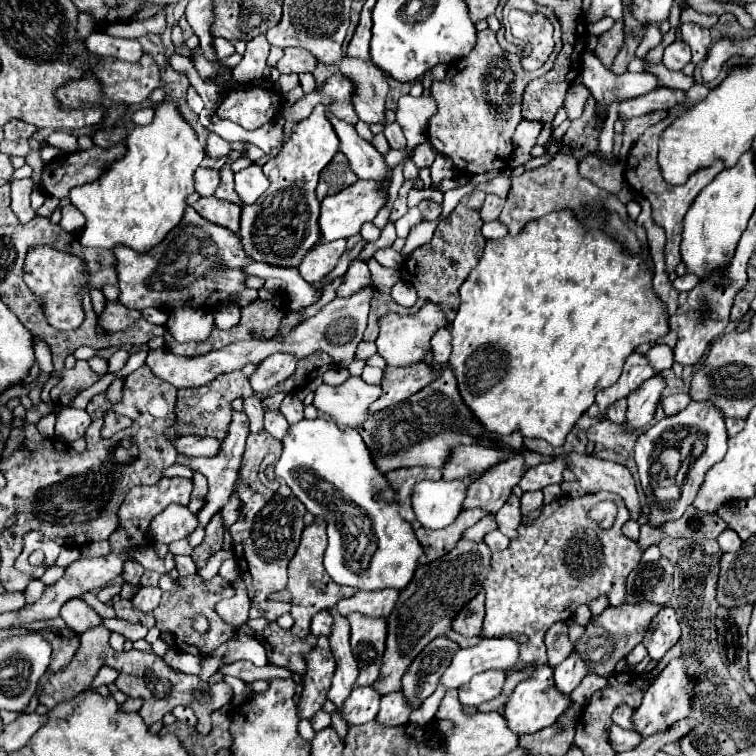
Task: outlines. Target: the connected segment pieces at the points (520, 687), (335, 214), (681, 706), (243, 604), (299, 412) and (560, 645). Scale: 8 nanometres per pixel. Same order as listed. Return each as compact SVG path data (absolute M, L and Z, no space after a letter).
M543 666L543 668L535 668L531 672L529 678L525 678L523 682L517 684L517 688L513 690L513 694L509 696L507 704L505 704L505 712L503 718L507 720L507 726L513 734L523 736L523 734L535 734L551 724L555 724L555 720L563 714L563 710L569 706L571 698L563 696L561 692L555 692L555 684L551 680L551 666Z
M357 180L343 192L335 196L327 196L327 200L321 202L321 216L319 216L323 242L333 242L337 238L349 238L353 234L359 234L361 224L367 220L373 220L377 212L387 204L387 200L389 200L387 188L383 188L375 180Z
M675 658L671 660L663 672L653 680L653 684L647 688L641 706L633 712L633 732L639 732L643 738L653 736L657 732L663 732L667 728L671 728L677 720L683 720L689 716L691 712L691 678L687 674L687 666L685 666L685 658Z
M241 576L233 582L233 588L237 590L235 596L219 602L217 604L217 614L221 616L223 622L227 622L231 626L231 630L237 630L249 618L247 616L249 614L249 598L247 598L247 590L245 590L245 584L243 584Z
M290 393L282 401L279 409L289 424L297 423L304 418L304 405L296 393Z
M557 622L555 628L547 632L547 658L549 664L555 668L573 652L573 642L569 640L569 628L565 622Z

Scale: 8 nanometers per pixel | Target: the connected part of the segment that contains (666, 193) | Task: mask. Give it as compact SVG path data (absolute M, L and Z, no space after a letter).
M703 84L691 86L691 88L685 92L685 102L677 104L675 108L671 108L671 110L667 112L667 116L665 116L661 122L657 122L655 126L651 126L651 128L633 144L633 148L631 148L631 152L629 152L629 158L627 158L627 170L625 170L627 184L629 184L631 188L639 190L639 192L651 202L653 222L655 222L657 226L661 226L661 228L665 230L665 234L667 234L667 242L665 242L665 268L667 268L667 272L673 272L673 270L677 268L677 264L681 262L679 244L681 244L681 232L683 232L683 218L685 218L689 206L693 204L693 200L697 198L697 194L723 170L723 162L719 160L719 162L715 162L711 168L705 168L705 170L695 172L695 174L687 180L687 184L683 184L683 186L671 186L671 184L667 184L667 182L663 180L663 176L661 176L661 172L659 172L659 166L657 166L657 160L655 160L655 156L657 156L657 154L655 154L655 152L657 152L657 142L659 142L659 136L661 136L663 128L667 128L667 124L671 124L671 122L685 110L685 104L697 104L699 100L703 100L703 98L707 96L707 92L709 92L709 88L703 86Z

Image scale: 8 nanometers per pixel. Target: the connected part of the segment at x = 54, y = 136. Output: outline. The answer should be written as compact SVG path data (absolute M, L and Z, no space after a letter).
M62 131L52 133L46 141L49 145L59 148L63 153L73 153L79 149L77 139Z

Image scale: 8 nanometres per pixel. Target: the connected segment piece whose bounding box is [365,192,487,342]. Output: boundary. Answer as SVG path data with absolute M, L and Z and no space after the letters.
M475 194L475 198L461 198L459 204L455 206L455 210L449 214L449 216L443 216L437 224L437 230L435 230L435 236L429 244L417 248L411 258L405 262L405 266L401 266L401 276L403 280L411 282L415 288L417 288L417 304L413 308L404 308L397 306L393 298L377 292L375 294L375 300L371 302L371 312L369 312L369 326L367 326L367 332L365 332L365 340L375 340L377 338L377 328L379 328L379 318L385 316L387 312L397 312L397 314L407 314L407 312L419 312L419 308L425 304L425 300L437 304L447 322L451 324L455 314L457 314L457 308L459 308L459 288L461 284L467 280L469 272L477 266L481 254L483 254L483 246L487 244L487 238L481 236L481 226L483 226L483 220L481 220L481 206L483 206L483 198L485 194Z

